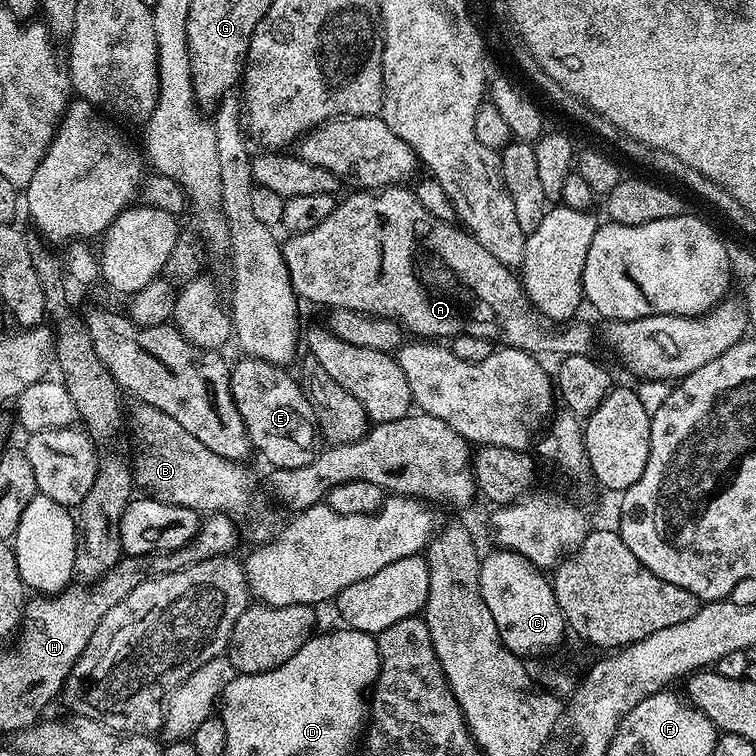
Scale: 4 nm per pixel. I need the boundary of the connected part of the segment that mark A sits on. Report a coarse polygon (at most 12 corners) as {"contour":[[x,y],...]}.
{"contour":[[411,187],[356,190],[283,241],[301,301],[589,355]]}

